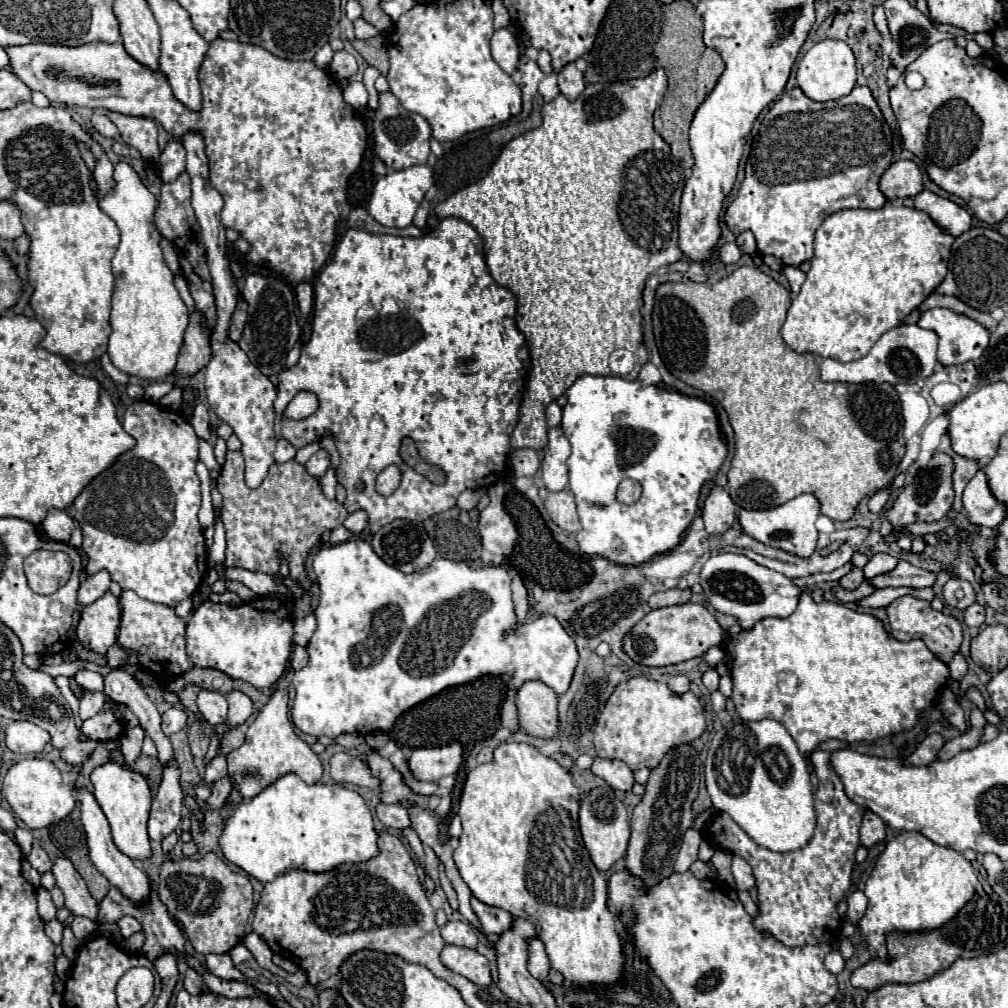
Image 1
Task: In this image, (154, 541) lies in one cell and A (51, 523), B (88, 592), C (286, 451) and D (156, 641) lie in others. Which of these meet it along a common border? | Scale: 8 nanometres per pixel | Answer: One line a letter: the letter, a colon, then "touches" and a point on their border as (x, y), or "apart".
A: touches (72, 517)
B: touches (100, 572)
C: apart
D: touches (148, 599)

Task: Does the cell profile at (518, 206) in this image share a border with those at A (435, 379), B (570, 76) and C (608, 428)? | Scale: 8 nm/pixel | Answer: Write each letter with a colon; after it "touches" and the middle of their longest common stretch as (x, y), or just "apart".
A: touches (514, 316)
B: touches (576, 98)
C: touches (599, 375)

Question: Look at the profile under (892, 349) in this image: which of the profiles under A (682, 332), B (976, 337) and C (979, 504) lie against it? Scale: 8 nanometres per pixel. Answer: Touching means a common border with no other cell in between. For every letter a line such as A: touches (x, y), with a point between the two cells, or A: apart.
A: touches (849, 382)
B: touches (937, 341)
C: apart

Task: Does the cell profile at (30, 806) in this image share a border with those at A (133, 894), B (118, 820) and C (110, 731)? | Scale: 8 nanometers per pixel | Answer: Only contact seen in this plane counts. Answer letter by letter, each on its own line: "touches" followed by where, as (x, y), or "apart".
A: touches (73, 795)
B: apart
C: apart

